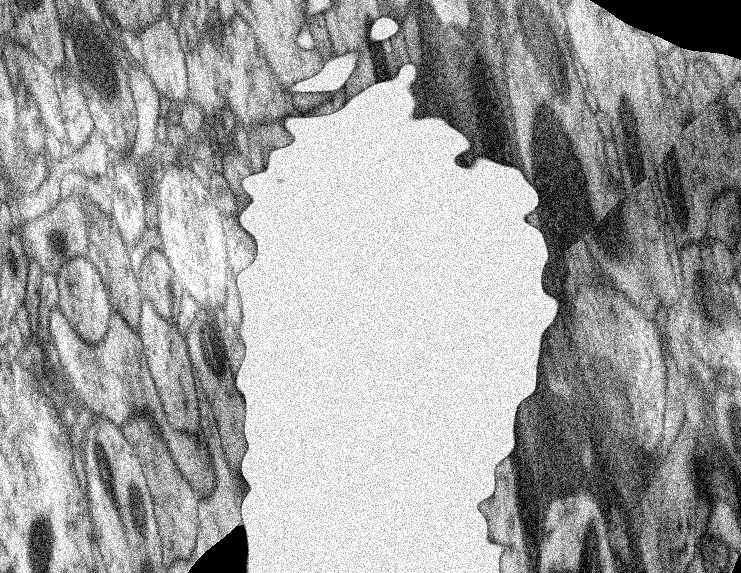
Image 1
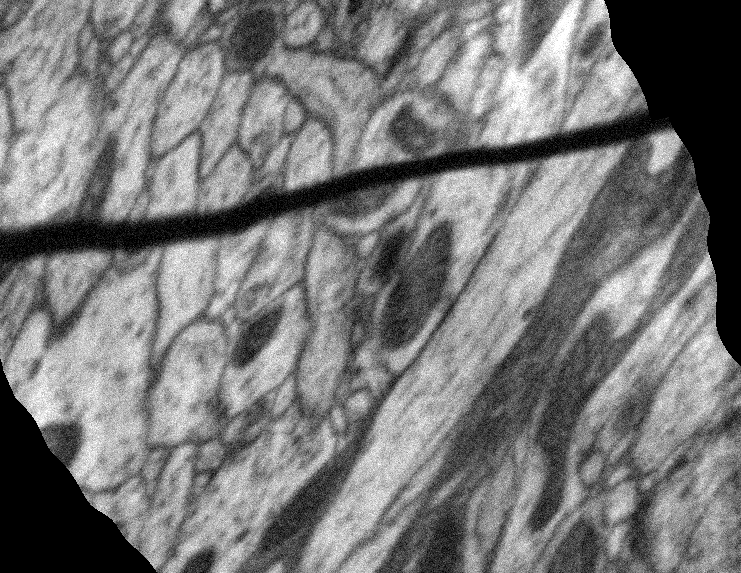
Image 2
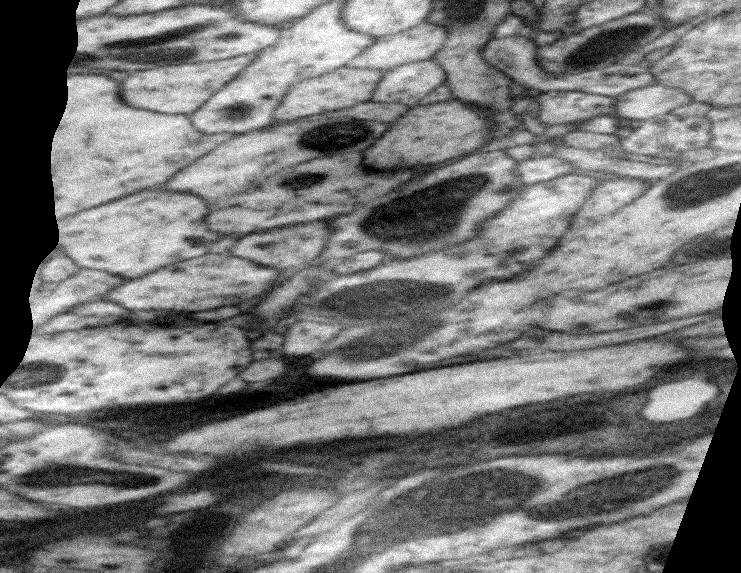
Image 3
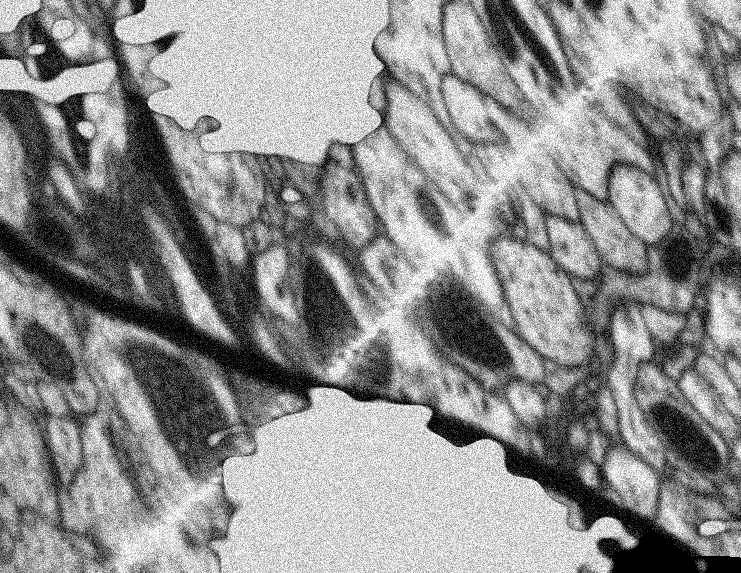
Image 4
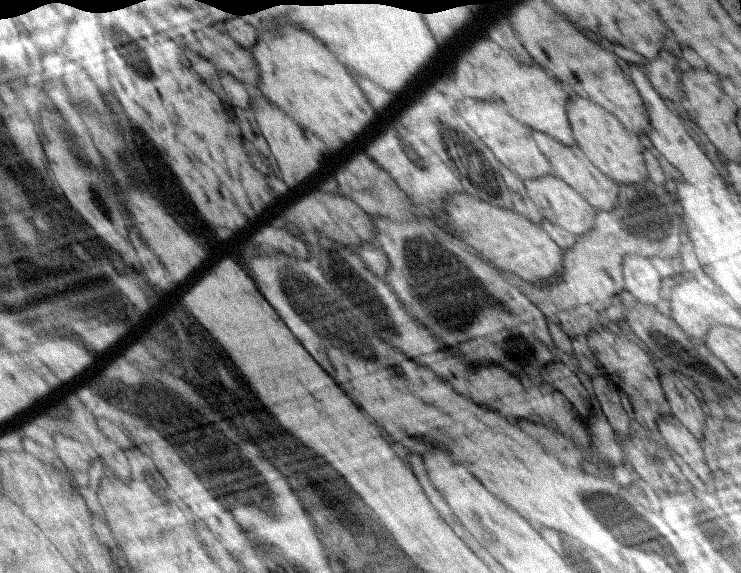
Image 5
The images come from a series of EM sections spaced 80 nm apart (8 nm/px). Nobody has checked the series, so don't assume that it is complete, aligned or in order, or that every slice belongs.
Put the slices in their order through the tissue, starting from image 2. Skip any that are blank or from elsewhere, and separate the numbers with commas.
2, 5, 3, 4, 1

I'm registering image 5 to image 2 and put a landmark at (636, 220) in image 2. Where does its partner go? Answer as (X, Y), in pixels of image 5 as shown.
(348, 551)

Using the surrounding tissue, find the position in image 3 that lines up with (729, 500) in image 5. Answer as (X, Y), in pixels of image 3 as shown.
(740, 86)

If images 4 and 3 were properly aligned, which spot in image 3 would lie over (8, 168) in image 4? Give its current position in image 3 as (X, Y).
(107, 551)

